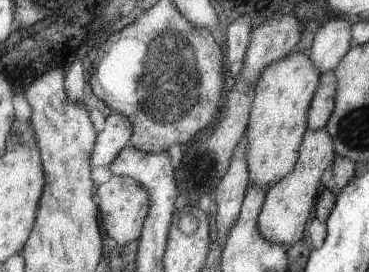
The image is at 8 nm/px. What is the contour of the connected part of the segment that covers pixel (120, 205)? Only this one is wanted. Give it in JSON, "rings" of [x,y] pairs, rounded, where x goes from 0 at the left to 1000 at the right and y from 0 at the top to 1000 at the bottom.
{"rings":[[[301,651],[263,688],[257,732],[268,739],[268,790],[279,798],[279,857],[290,871],[301,871],[317,901],[344,901],[382,871],[388,813],[404,776],[404,717],[382,673],[350,651]]]}

